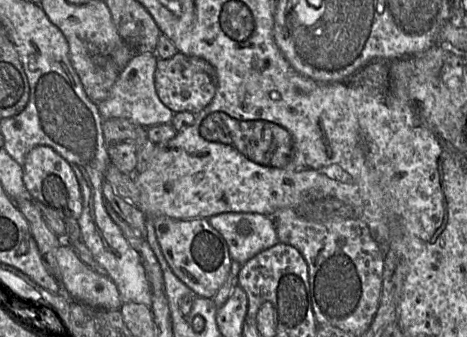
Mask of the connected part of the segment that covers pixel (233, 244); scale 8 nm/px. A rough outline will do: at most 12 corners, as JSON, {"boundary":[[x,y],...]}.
{"boundary":[[269,215],[208,221],[240,265],[280,242]]}

